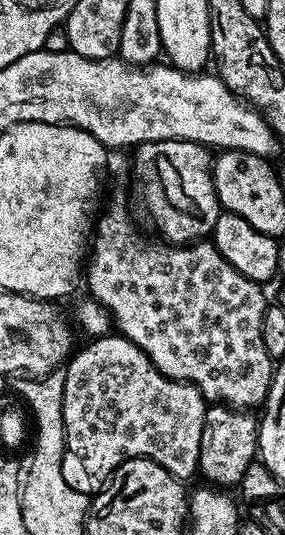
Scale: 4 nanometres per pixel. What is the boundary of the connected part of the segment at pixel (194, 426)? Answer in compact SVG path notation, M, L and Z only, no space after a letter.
M109 333L88 341L84 348L77 350L75 354L67 360L66 366L63 368L64 373L64 396L62 397L62 421L64 422L64 442L66 444L66 455L69 460L72 459L80 467L72 467L65 465L62 469L62 477L66 477L66 481L70 485L70 489L78 489L78 493L89 497L96 494L101 487L107 483L108 478L112 476L112 472L118 469L118 465L122 465L128 459L149 459L158 465L166 468L175 479L188 481L191 475L195 476L198 471L198 445L202 441L202 425L204 424L204 409L206 400L200 391L192 383L180 383L176 379L166 377L155 365L150 361L150 357L138 345L134 345L128 339L119 333Z

